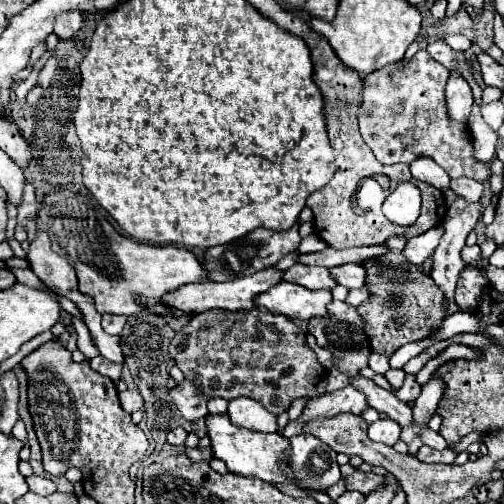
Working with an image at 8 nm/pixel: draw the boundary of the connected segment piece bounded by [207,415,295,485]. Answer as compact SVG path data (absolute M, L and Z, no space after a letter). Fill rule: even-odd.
M209 415L207 417L207 435L211 437L211 449L213 457L227 463L227 469L241 477L251 479L263 479L271 483L285 483L295 485L293 479L285 479L285 473L281 471L281 453L289 451L289 439L285 439L279 433L257 433L235 427L227 415Z

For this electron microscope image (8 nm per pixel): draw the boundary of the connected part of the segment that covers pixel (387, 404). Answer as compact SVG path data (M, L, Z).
M357 375L351 383L367 395L369 405L373 409L377 409L379 413L385 413L389 419L397 421L401 427L411 427L413 425L413 409L407 403L399 401L393 393L377 387L371 379L365 379L361 375Z

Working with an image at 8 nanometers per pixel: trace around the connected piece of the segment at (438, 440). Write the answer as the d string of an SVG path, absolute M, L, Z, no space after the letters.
M425 427L425 431L421 431L421 441L433 449L445 449L447 447L447 441L433 429Z

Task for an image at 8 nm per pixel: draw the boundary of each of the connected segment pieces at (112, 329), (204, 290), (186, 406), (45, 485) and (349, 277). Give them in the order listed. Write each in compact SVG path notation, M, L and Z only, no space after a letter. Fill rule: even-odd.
M103 315L103 331L109 335L121 335L125 325L125 315Z
M267 267L267 269L261 269L253 275L249 275L249 277L239 277L239 279L225 281L225 283L215 283L215 281L189 283L189 285L183 285L177 291L165 295L163 303L167 303L169 307L177 307L185 313L203 313L209 309L227 309L227 311L251 309L255 305L255 297L261 295L263 291L269 291L269 287L275 287L277 283L281 283L283 275L285 275L285 271L281 271L277 267Z
M187 379L181 385L173 387L169 391L169 395L187 421L195 421L195 419L207 415L207 399L197 397L197 387L193 383L189 383Z
M27 477L27 485L29 485L29 491L37 493L37 495L51 495L53 491L57 491L55 483L51 479L45 479L45 477Z
M355 263L333 267L333 269L331 269L331 275L337 279L339 285L345 285L345 287L349 287L349 289L353 289L353 287L363 287L363 285L365 285L365 279L367 279L365 267L363 267L363 265L355 265Z

